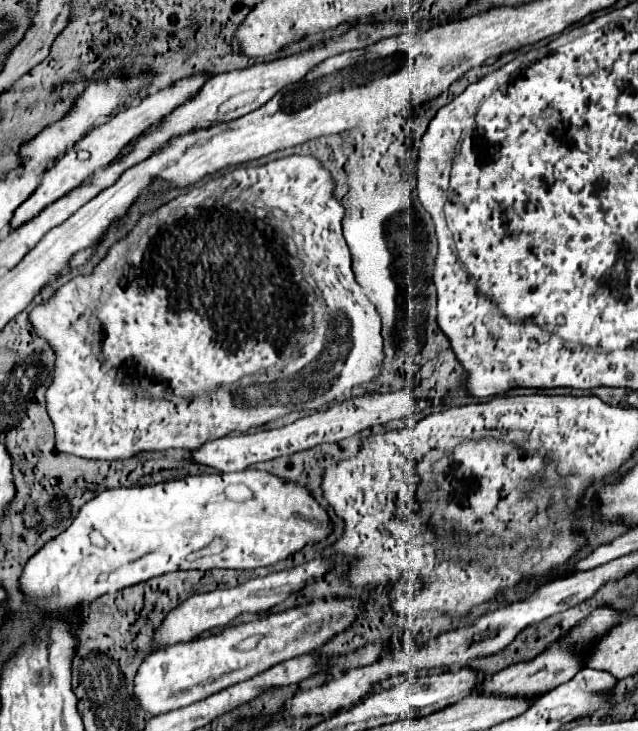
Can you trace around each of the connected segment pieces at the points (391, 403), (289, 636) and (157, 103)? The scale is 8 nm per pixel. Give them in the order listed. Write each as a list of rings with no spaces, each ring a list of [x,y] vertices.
[[[403,391],[397,393],[383,393],[383,395],[365,395],[357,399],[347,399],[343,403],[335,403],[325,411],[317,411],[313,415],[307,415],[291,425],[285,425],[281,429],[273,431],[259,431],[259,433],[247,433],[239,437],[221,437],[215,441],[205,443],[201,449],[193,451],[193,461],[211,465],[223,473],[227,471],[243,471],[249,465],[255,465],[259,461],[269,461],[281,455],[291,455],[303,449],[313,449],[321,443],[335,443],[345,437],[351,437],[367,427],[373,427],[377,423],[387,423],[391,419],[403,417]]]
[[[317,599],[315,603],[287,609],[253,623],[227,627],[225,631],[209,635],[205,639],[171,645],[169,649],[151,653],[141,663],[133,679],[133,695],[137,697],[139,707],[149,715],[163,715],[173,709],[187,707],[225,687],[247,681],[285,659],[315,651],[333,635],[347,629],[355,621],[355,617],[355,601]]]
[[[195,73],[195,75],[189,75],[185,79],[179,79],[173,85],[169,85],[169,87],[157,91],[157,93],[151,93],[139,105],[121,111],[111,121],[107,121],[101,127],[97,127],[91,133],[87,133],[83,141],[79,141],[73,149],[69,149],[67,155],[61,161],[57,161],[51,171],[45,173],[43,185],[39,185],[37,191],[23,205],[19,205],[19,209],[15,211],[15,217],[11,219],[9,227],[17,229],[17,225],[25,225],[27,221],[31,221],[31,217],[37,217],[43,211],[43,207],[51,205],[59,197],[65,197],[67,193],[71,193],[71,189],[83,185],[83,181],[87,181],[87,177],[91,177],[91,173],[95,173],[95,169],[101,169],[103,165],[115,161],[115,157],[119,157],[119,153],[135,137],[143,135],[151,125],[155,125],[163,117],[167,117],[167,113],[171,113],[171,109],[177,109],[179,105],[183,105],[183,101],[187,101],[187,97],[195,97],[195,93],[203,87],[203,81],[209,81],[211,77],[213,77],[213,73]]]

